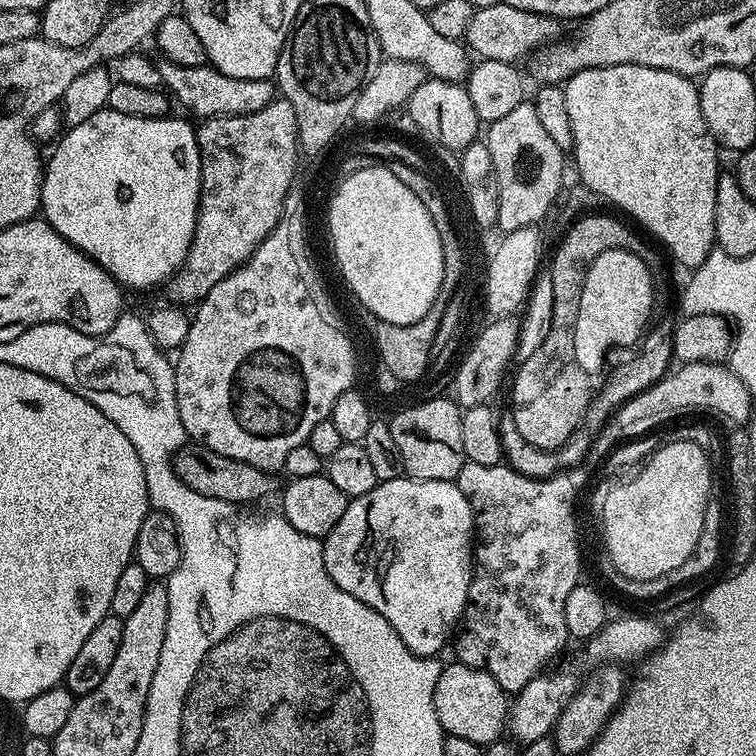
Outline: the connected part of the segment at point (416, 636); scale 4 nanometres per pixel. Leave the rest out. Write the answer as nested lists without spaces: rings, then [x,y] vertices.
[[[407,474],[393,480],[379,481],[374,486],[374,490],[370,490],[370,494],[362,494],[349,499],[346,514],[342,514],[342,518],[338,518],[338,526],[334,526],[334,530],[330,530],[328,535],[323,537],[322,543],[324,545],[324,565],[332,581],[342,590],[346,590],[346,594],[358,598],[358,602],[370,606],[370,610],[382,614],[382,618],[386,618],[386,622],[390,622],[390,626],[396,631],[398,638],[402,638],[402,642],[415,656],[439,657],[441,655],[440,651],[447,644],[449,647],[464,614],[464,607],[468,601],[468,591],[470,590],[470,582],[474,571],[472,507],[466,498],[466,494],[462,494],[462,490],[455,482],[451,480],[413,480]]]

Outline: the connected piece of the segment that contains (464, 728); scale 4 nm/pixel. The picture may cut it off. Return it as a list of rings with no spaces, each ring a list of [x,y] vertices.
[[[459,662],[451,663],[445,663],[441,667],[438,682],[434,686],[434,710],[438,714],[440,729],[449,736],[466,738],[469,742],[481,746],[493,744],[495,740],[499,740],[505,735],[506,725],[510,720],[509,697],[500,689],[498,682],[494,682],[494,678],[490,678],[490,674],[486,674],[474,666],[466,666]]]

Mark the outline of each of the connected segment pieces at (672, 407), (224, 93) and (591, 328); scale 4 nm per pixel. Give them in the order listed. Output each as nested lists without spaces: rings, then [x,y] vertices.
[[[694,362],[680,364],[677,369],[677,372],[675,369],[671,374],[660,379],[653,388],[646,389],[642,394],[630,398],[630,402],[623,404],[608,419],[608,423],[596,437],[595,447],[611,449],[629,435],[627,432],[631,430],[632,424],[638,423],[639,420],[648,420],[651,416],[660,416],[663,412],[676,412],[679,408],[701,408],[704,412],[717,412],[718,415],[725,416],[730,423],[740,426],[747,425],[748,419],[754,415],[754,408],[752,408],[754,397],[746,390],[742,378],[735,376],[727,363]]]
[[[205,62],[198,66],[182,66],[181,64],[159,65],[160,83],[188,112],[199,118],[209,116],[245,116],[254,110],[262,110],[277,95],[278,88],[271,79],[262,78],[230,78],[222,74],[211,64]]]
[[[611,248],[594,258],[582,286],[578,326],[574,326],[572,359],[582,370],[603,373],[604,359],[611,348],[628,348],[632,343],[633,347],[643,337],[650,324],[648,315],[652,312],[652,279],[654,273],[647,259],[627,248]]]

